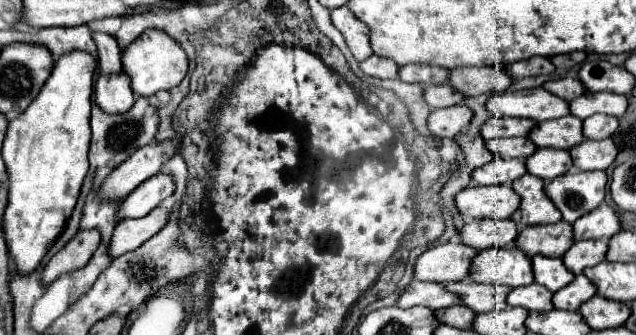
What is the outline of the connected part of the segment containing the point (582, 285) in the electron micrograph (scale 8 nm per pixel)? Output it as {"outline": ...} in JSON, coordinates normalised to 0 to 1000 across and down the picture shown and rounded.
{"outline":[[[909,818],[903,830],[903,842],[896,842],[896,854],[877,866],[871,878],[871,919],[887,919],[887,925],[912,925],[912,913],[928,896],[931,884],[937,884],[937,860],[934,848],[918,824]]]}

